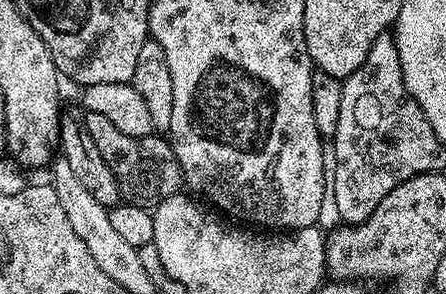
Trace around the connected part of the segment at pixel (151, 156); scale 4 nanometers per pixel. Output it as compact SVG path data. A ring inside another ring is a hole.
M86 111L81 119L105 164L118 180L121 197L126 203L152 209L182 191L181 167L164 135L154 134L143 138L127 136L98 112Z

